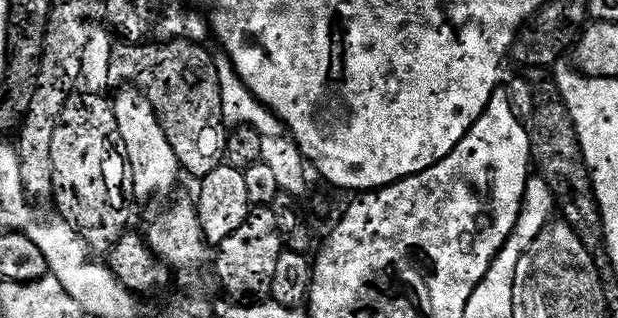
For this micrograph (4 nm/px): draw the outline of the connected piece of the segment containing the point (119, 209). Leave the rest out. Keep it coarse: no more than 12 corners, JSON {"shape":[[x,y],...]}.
{"shape":[[74,93],[51,141],[52,202],[107,253],[130,230],[105,95]]}

